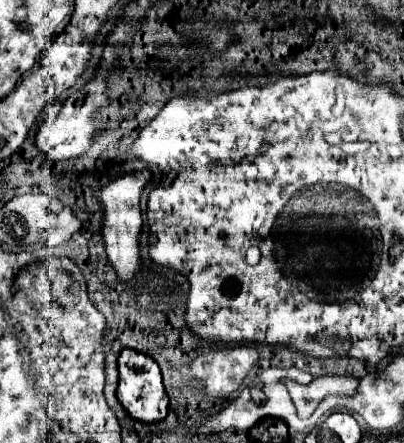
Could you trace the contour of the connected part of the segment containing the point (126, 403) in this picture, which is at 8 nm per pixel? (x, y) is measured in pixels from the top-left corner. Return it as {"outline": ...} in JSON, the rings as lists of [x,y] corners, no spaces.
{"outline":[[[122,349],[118,355],[118,389],[116,397],[128,415],[142,423],[156,423],[168,415],[168,395],[162,385],[162,375],[156,361],[140,351]]]}

